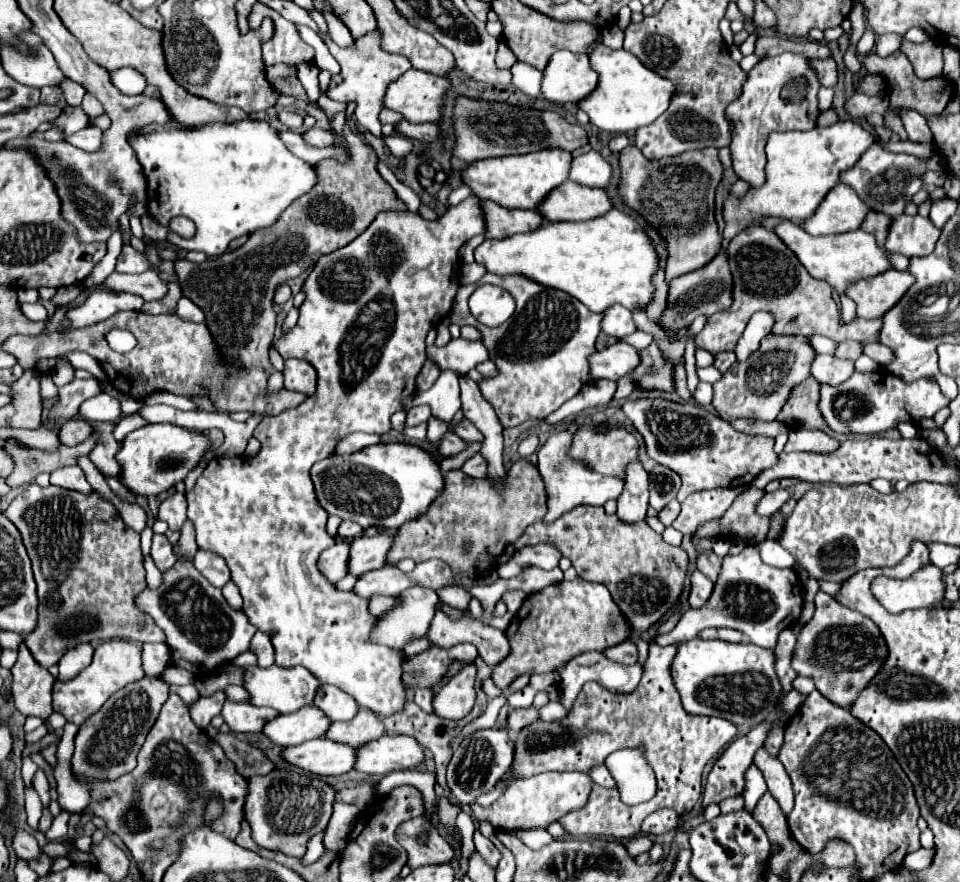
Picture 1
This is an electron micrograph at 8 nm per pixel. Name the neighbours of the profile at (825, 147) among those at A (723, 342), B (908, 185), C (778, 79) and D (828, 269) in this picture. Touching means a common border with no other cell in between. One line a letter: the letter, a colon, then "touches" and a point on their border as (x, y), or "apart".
A: touches (746, 229)
B: touches (856, 160)
C: touches (765, 147)
D: touches (790, 220)

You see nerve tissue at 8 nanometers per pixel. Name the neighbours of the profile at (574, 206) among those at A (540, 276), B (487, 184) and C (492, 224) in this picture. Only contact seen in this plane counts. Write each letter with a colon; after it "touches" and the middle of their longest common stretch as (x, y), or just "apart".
A: touches (577, 220)
B: touches (550, 192)
C: touches (539, 214)

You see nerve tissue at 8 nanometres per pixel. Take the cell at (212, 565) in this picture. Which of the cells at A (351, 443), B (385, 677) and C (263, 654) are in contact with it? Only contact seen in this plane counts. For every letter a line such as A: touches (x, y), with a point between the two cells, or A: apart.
A: apart
B: touches (221, 556)
C: apart

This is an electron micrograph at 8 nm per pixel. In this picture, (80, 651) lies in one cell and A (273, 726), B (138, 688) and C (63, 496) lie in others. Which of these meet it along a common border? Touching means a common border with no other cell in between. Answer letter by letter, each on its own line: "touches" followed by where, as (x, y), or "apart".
A: apart
B: apart
C: touches (73, 647)

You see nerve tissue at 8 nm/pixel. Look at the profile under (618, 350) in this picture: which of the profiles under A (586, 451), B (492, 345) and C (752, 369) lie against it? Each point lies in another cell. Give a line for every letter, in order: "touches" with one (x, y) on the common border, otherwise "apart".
A: apart
B: touches (588, 364)
C: apart

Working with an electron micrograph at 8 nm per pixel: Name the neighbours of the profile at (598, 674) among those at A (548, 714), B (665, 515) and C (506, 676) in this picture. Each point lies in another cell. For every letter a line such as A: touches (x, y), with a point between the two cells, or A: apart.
A: touches (563, 705)
B: apart
C: touches (580, 654)

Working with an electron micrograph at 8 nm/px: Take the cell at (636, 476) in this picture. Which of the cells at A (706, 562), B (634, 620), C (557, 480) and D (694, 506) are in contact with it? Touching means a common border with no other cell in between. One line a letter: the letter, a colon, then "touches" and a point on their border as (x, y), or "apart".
A: apart
B: touches (626, 520)
C: touches (622, 489)
D: apart

